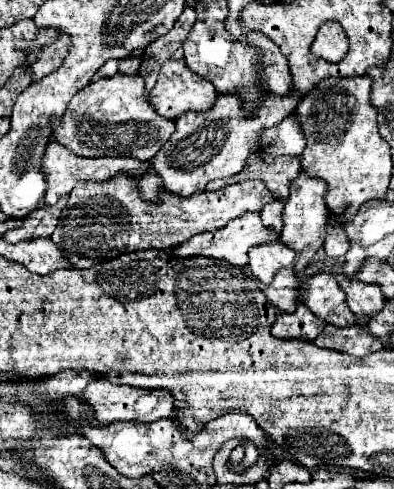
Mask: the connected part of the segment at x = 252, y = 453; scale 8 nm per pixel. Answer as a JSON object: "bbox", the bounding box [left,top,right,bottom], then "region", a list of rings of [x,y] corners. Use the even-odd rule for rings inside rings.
{"bbox":[241,439,259,473],"region":[[[248,439],[242,440],[241,445],[247,451],[247,464],[241,465],[241,473],[243,473],[247,468],[249,468],[251,465],[255,463],[255,461],[259,456],[259,452],[258,452],[258,449],[255,448],[255,445],[253,444],[253,442]]]}

